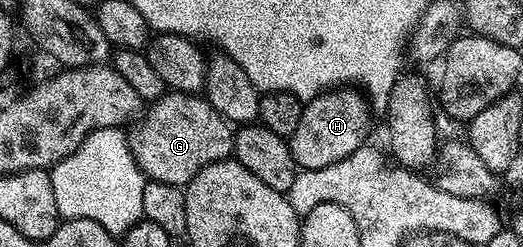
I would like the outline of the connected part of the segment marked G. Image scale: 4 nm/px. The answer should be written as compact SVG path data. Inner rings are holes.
M165 93L144 111L137 125L132 127L133 134L128 135L129 151L146 179L155 182L184 188L200 170L207 168L209 164L226 161L233 153L234 127L226 122L222 114L215 112L208 100L195 94Z

